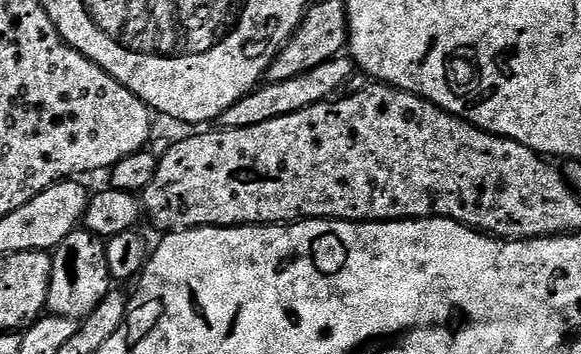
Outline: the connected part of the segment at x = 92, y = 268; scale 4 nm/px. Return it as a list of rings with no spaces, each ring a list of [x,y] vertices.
[[[77,229],[54,248],[51,262],[51,285],[46,310],[53,315],[82,321],[112,290],[113,280],[107,260],[107,244],[86,229]]]

